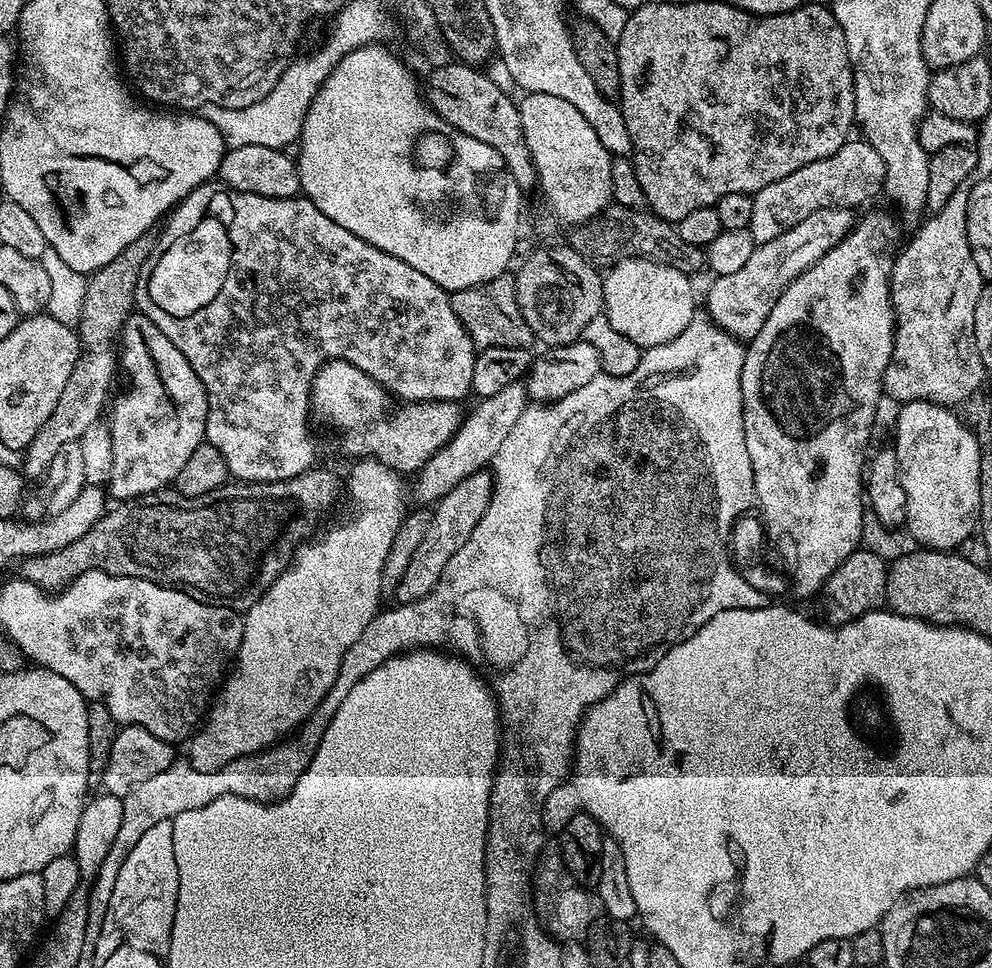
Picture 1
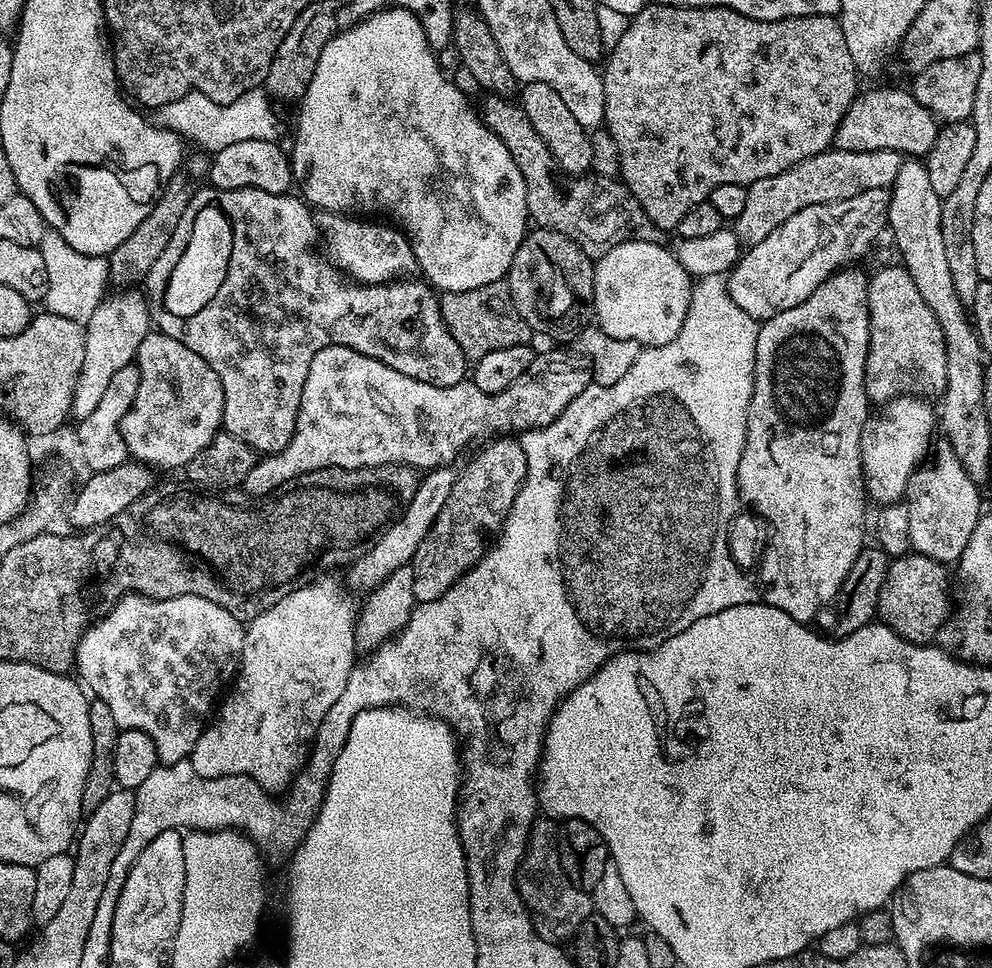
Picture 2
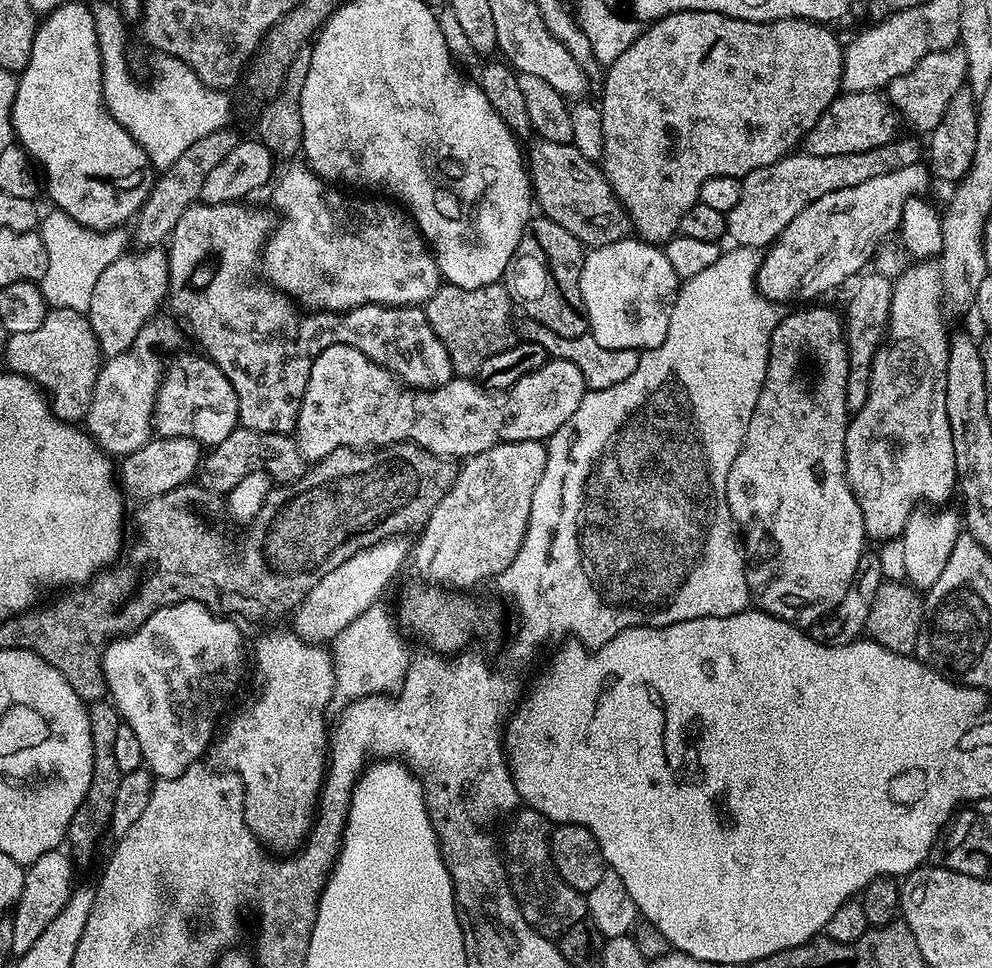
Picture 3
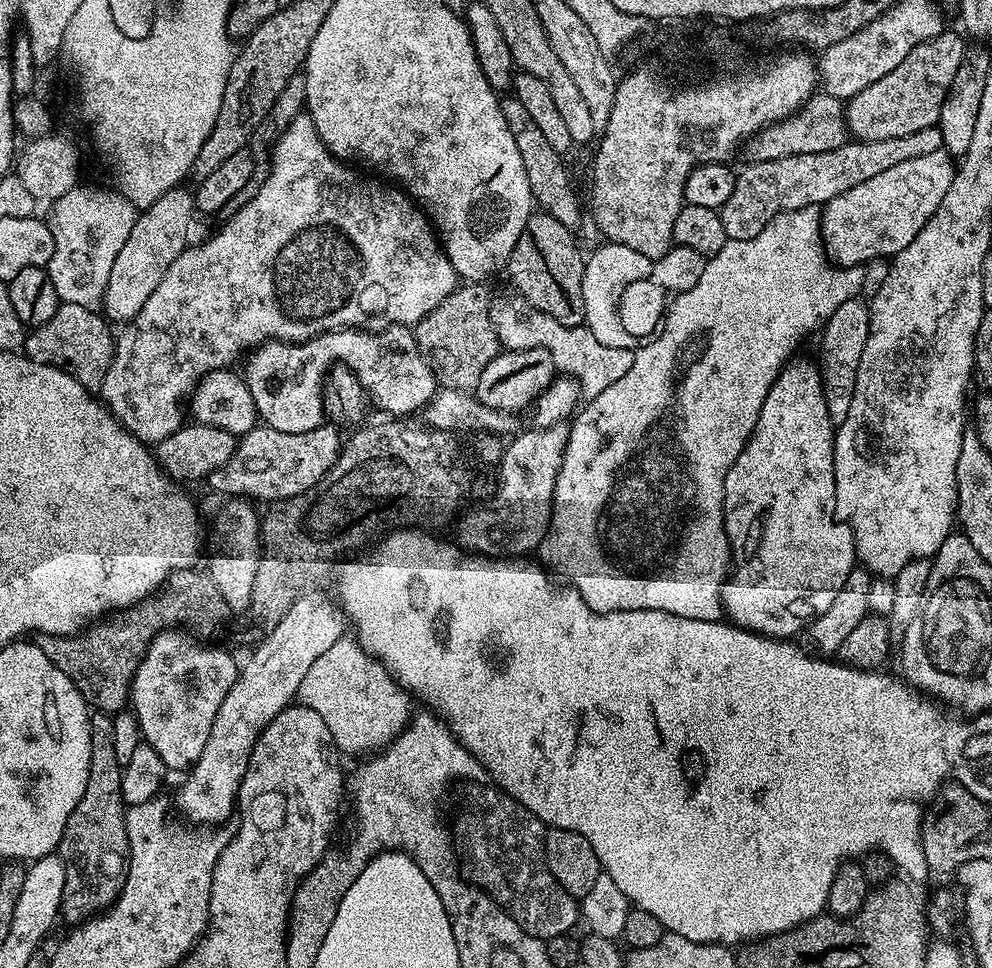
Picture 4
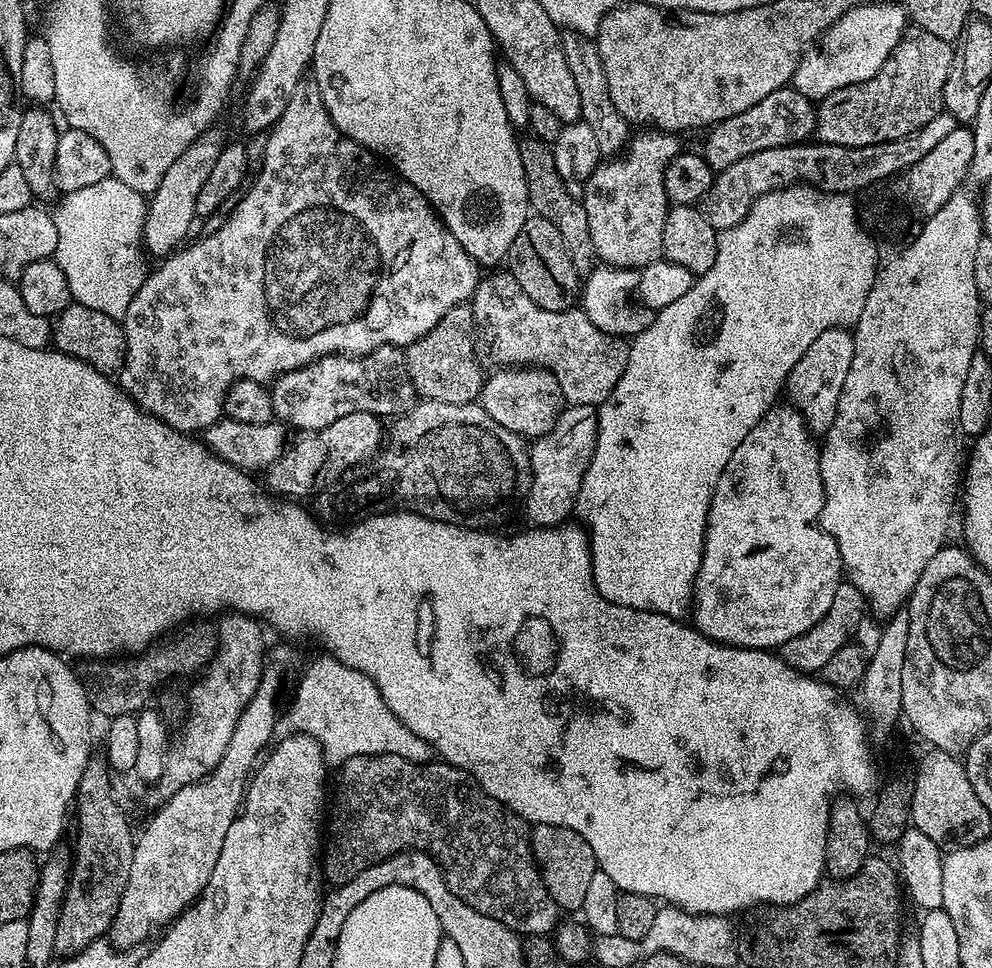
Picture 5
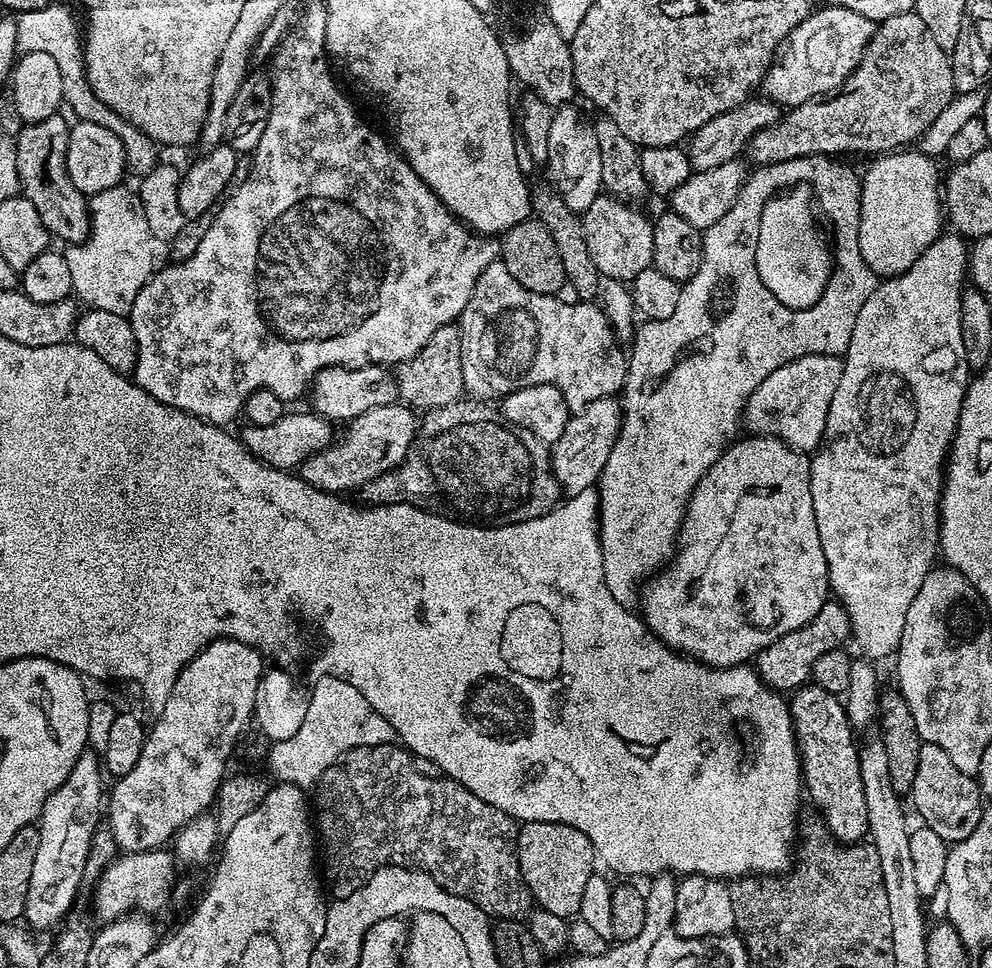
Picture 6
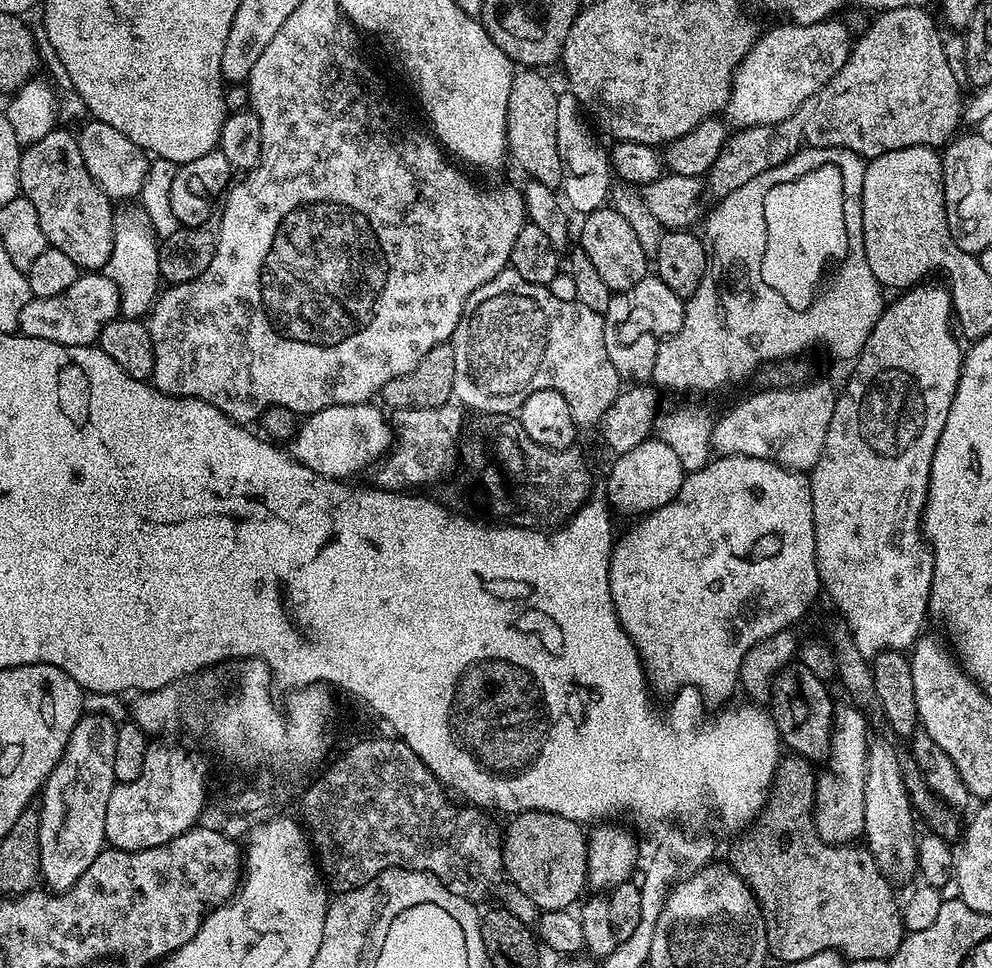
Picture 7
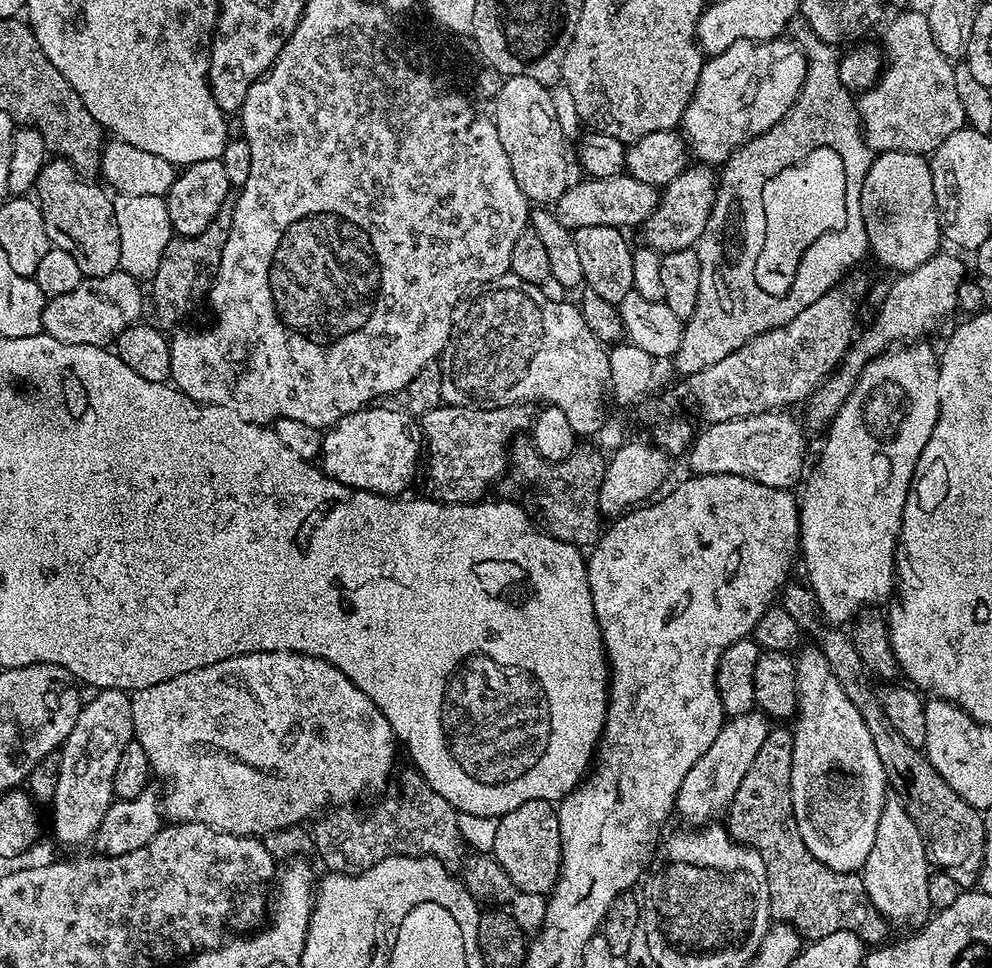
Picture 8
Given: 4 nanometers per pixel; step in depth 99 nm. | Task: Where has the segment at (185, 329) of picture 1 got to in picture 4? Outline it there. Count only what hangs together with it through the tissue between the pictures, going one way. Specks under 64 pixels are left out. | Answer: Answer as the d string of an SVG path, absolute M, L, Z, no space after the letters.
M389 324L381 329L381 332L364 332L368 330L363 327L340 328L337 332L323 332L300 344L287 344L284 340L267 340L264 344L257 344L247 353L242 369L246 386L250 386L250 395L254 398L257 417L267 427L286 434L306 434L321 427L325 423L324 412L326 416L326 377L337 366L349 368L364 388L367 399L371 403L373 400L389 417L408 418L411 412L419 413L438 391L436 375L422 354L411 327Z

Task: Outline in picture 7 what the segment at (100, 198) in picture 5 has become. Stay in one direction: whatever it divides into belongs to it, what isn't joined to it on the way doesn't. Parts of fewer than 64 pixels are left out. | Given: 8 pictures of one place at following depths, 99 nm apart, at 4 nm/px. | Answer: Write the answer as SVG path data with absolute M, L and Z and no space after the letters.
M126 204L119 207L113 213L113 220L114 248L102 272L118 286L121 315L125 319L143 319L151 311L162 286L156 235L141 205Z

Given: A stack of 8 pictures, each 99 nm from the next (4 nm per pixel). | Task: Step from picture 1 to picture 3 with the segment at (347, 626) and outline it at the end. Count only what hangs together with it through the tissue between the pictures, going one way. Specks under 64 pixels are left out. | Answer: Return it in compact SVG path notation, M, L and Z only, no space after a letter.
M276 630L265 631L263 635L261 635L259 639L257 639L261 640L258 641L256 644L256 668L258 671L260 671L260 693L257 694L256 700L250 701L249 704L246 705L245 708L242 709L241 712L238 713L237 716L229 722L228 729L226 729L224 732L224 737L222 737L222 732L222 735L219 737L219 739L215 741L214 752L216 748L217 754L220 755L222 759L228 760L227 767L231 769L231 771L235 772L237 776L240 776L242 778L242 782L244 783L244 820L247 821L248 825L250 826L250 830L255 834L257 840L259 840L261 844L266 846L267 851L269 853L296 854L299 853L301 849L303 849L304 842L305 840L307 840L307 837L304 834L304 828L308 828L308 816L312 816L312 800L316 800L316 784L320 784L320 764L324 764L324 752L328 749L328 742L330 739L330 728L329 725L324 725L324 711L326 711L327 708L330 708L330 705L332 704L332 696L336 692L336 667L334 666L334 662L332 661L332 653L331 651L329 651L327 647L321 646L319 643L316 642L309 642L307 639L305 639L303 635L297 634L295 631L292 631L293 633L272 631Z

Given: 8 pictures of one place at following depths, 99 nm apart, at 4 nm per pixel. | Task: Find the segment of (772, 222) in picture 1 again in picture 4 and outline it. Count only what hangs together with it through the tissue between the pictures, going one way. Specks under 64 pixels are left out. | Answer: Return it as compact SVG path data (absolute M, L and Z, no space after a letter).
M934 127L926 130L914 130L914 134L902 134L902 138L849 142L838 150L830 150L822 154L798 154L790 158L774 158L770 162L745 163L744 169L739 169L730 198L726 198L726 202L718 210L722 218L722 226L726 230L729 240L754 238L754 234L762 234L765 226L778 214L799 208L823 206L828 203L830 198L838 198L838 194L846 194L846 190L850 190L854 186L862 186L862 182L876 177L877 174L883 174L886 170L891 170L893 166L898 166L901 162L931 154L933 150L943 147L940 129Z

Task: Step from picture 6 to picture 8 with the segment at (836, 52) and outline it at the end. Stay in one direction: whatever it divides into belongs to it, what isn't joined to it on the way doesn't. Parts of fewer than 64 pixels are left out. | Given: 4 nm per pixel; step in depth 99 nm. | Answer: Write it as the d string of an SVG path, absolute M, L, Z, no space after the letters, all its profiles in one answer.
M788 39L734 42L734 46L705 59L702 74L698 76L698 86L686 106L682 121L684 143L699 163L709 166L723 165L745 140L752 139L754 130L767 130L774 121L783 121L791 112L808 77L808 56L797 41L795 44Z

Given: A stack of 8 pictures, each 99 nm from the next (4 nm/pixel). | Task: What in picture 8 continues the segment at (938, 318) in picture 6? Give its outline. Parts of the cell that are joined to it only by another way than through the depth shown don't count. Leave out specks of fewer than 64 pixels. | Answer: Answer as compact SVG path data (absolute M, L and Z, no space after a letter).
M908 342L903 346L893 347L883 352L881 356L875 356L869 360L868 365L862 370L860 377L856 379L856 385L852 387L852 393L846 398L838 410L838 414L827 425L828 437L820 448L820 457L816 465L811 465L806 479L803 481L804 500L799 501L800 506L800 551L802 564L804 560L804 572L806 583L814 590L816 601L820 607L820 615L829 625L844 626L853 619L853 616L861 608L883 605L883 600L893 595L896 586L896 549L900 543L900 527L902 526L902 514L906 506L908 491L914 478L914 470L918 466L918 458L922 450L926 450L926 442L930 442L930 434L934 434L934 426L940 417L940 399L938 398L938 374L940 362L937 349L932 349L928 342Z

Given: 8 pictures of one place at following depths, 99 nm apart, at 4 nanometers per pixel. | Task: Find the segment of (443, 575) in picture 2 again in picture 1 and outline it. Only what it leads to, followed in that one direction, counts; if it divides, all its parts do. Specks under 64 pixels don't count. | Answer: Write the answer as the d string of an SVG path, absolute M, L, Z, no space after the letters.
M491 471L475 472L468 476L458 486L454 486L431 509L429 529L423 535L418 550L406 566L406 573L402 574L398 586L394 589L395 601L402 604L413 604L432 592L450 557L466 542L478 524L482 514L487 510L492 497L493 478Z

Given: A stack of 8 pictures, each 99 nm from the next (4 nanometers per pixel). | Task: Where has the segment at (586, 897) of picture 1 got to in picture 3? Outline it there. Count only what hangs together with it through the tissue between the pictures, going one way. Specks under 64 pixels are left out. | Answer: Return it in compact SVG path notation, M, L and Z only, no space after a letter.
M525 807L519 811L519 821L512 832L502 840L504 867L508 870L508 880L514 882L523 905L522 914L531 928L541 936L558 938L570 926L582 922L588 914L585 893L574 890L558 874L552 861L553 825L542 814Z

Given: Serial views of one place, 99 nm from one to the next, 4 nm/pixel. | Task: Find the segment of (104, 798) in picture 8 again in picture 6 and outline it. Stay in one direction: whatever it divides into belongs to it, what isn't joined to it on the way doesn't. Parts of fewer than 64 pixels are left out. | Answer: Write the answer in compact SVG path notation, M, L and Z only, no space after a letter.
M86 750L74 764L66 782L46 800L40 813L37 857L23 915L25 922L35 931L46 930L54 925L57 927L71 913L70 908L80 884L83 885L85 881L90 842L102 820L106 794L102 778L104 779L104 772L99 757L93 751Z

